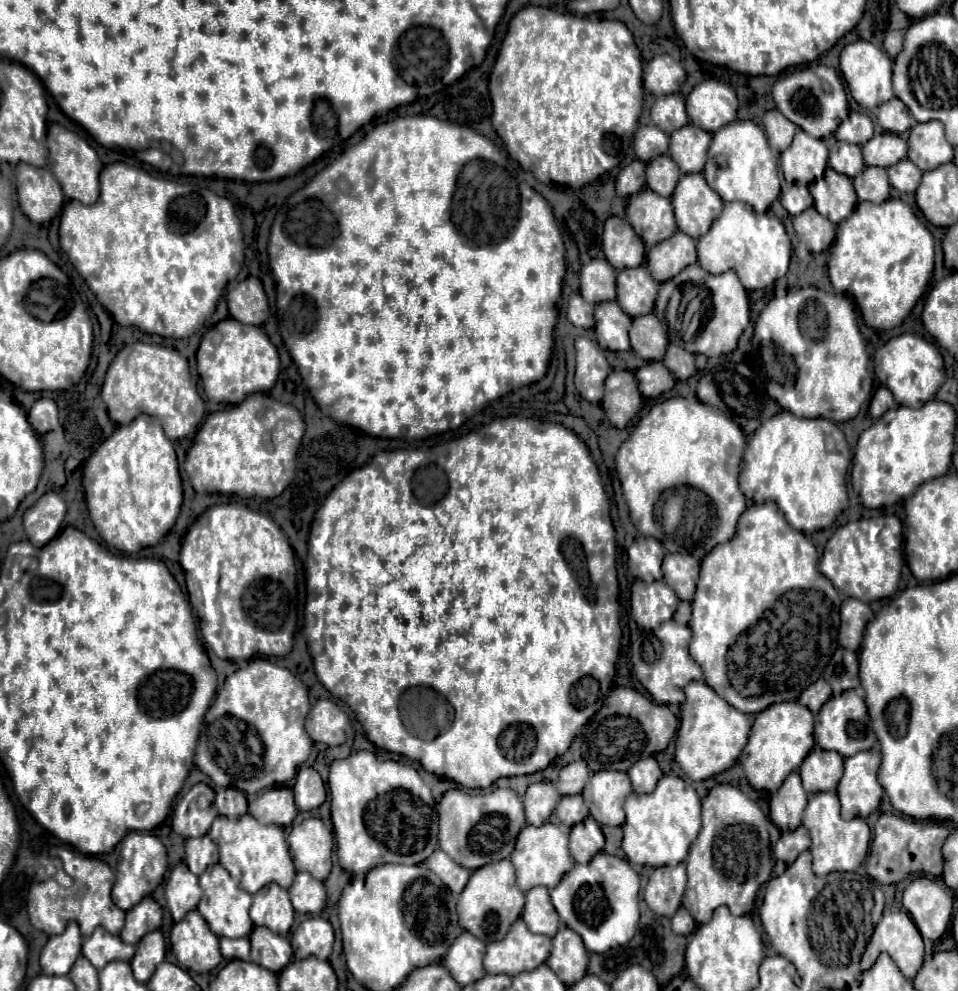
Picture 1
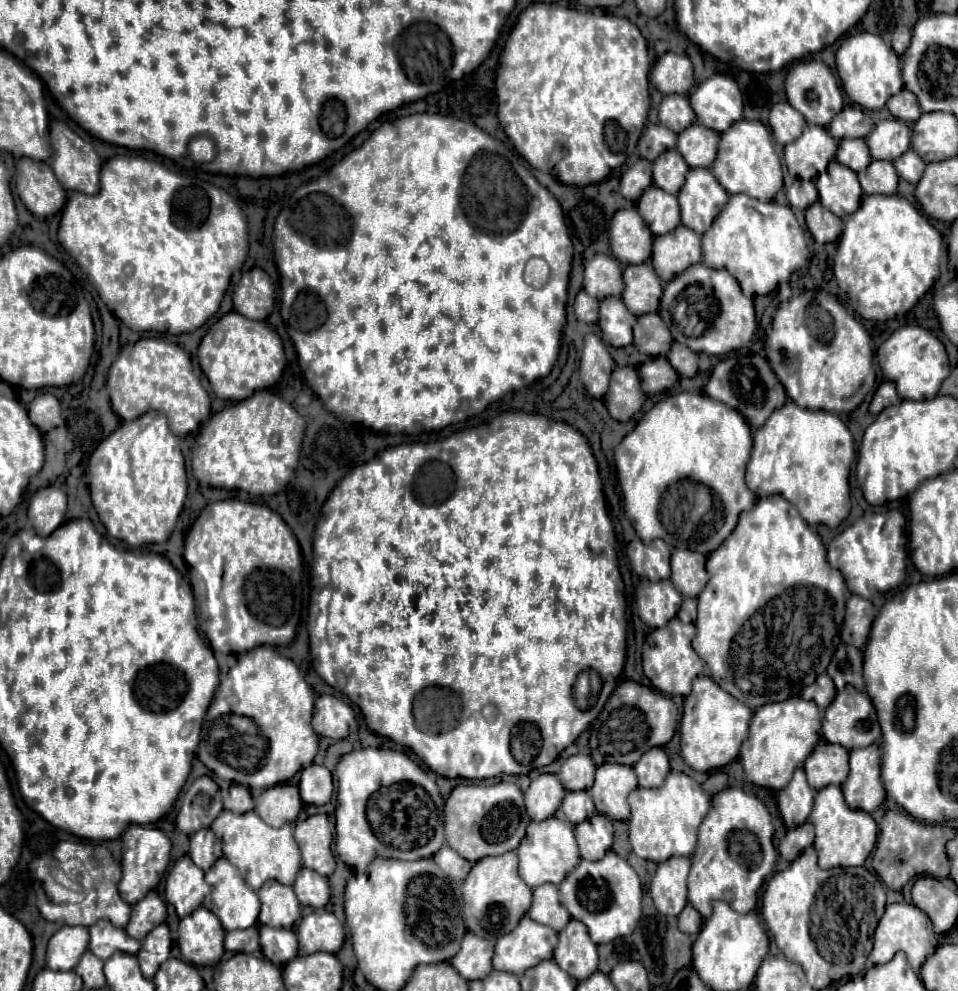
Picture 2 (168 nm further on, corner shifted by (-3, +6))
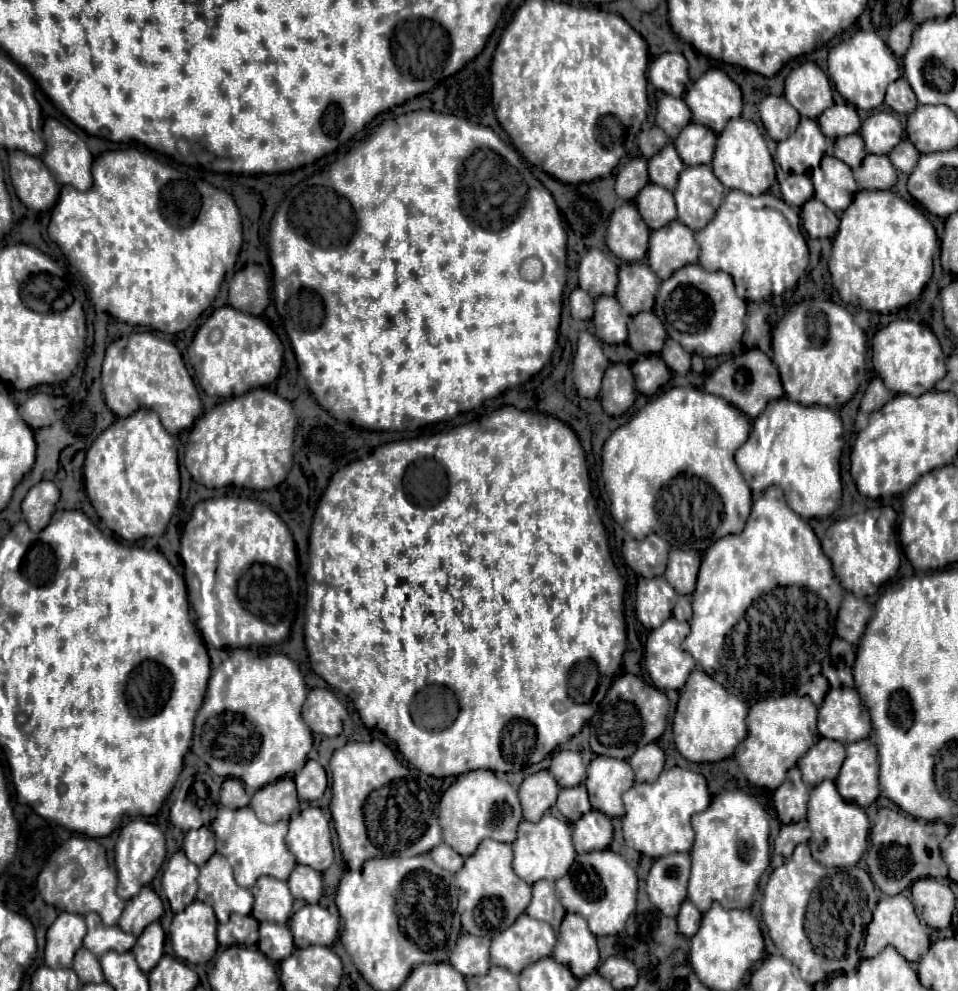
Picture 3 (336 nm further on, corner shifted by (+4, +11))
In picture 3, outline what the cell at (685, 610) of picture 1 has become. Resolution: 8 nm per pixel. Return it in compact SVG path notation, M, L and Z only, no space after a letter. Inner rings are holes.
M680 596L678 602L676 602L676 606L674 606L672 616L674 616L676 620L680 620L680 622L690 620L690 616L692 616L692 608L690 608L690 604L692 604L692 596Z

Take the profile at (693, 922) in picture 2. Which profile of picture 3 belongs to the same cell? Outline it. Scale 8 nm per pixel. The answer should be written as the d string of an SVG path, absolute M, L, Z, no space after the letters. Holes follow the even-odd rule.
M684 900L682 906L680 906L680 912L678 912L676 920L678 920L678 932L690 938L690 936L694 936L698 932L702 914L696 910L696 906L690 900Z

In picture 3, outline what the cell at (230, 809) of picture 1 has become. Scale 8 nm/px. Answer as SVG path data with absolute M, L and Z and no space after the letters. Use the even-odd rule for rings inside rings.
M226 778L220 790L220 804L230 810L236 810L236 808L248 806L248 802L250 802L250 796L244 792L244 784L236 778Z

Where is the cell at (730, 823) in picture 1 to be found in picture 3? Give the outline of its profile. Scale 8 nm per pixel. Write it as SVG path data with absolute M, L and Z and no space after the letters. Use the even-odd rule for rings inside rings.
M724 790L712 800L708 810L692 816L696 832L692 856L692 878L688 886L688 900L696 904L700 912L708 912L712 902L720 902L724 908L750 908L758 890L760 876L770 864L770 815L752 795L740 790Z

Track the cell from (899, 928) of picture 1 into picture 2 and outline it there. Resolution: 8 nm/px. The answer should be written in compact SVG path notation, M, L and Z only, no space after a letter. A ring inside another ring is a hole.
M893 903L887 905L875 935L873 935L873 951L869 953L867 961L869 965L877 965L877 963L887 963L893 959L893 955L897 951L903 951L907 955L907 961L911 965L911 969L915 969L915 973L919 973L921 965L925 963L927 955L929 955L929 931L927 931L927 917L921 909L917 909L915 905L909 903Z

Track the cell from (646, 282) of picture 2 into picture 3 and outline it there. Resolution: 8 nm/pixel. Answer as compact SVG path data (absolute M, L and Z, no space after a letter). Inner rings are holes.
M646 262L624 264L618 272L618 292L616 298L628 316L652 310L654 296L658 290L658 276L648 268Z

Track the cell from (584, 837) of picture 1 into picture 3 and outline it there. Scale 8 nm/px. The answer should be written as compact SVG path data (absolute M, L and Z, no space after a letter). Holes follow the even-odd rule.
M592 810L574 824L574 834L572 834L574 848L578 854L606 850L612 842L612 834L614 834L612 820L606 814Z

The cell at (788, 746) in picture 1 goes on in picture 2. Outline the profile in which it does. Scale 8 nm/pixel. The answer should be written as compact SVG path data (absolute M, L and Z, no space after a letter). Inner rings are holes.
M797 697L759 707L749 725L749 737L741 745L739 753L739 761L745 769L745 779L759 787L781 791L791 781L793 771L803 767L803 761L813 751L815 743L819 741L817 731L821 731L821 717L813 701L801 699L801 711Z

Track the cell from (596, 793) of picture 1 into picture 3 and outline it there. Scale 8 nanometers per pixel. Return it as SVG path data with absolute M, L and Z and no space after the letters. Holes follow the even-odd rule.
M596 756L588 766L586 788L592 808L620 818L624 816L622 794L634 784L634 772L626 760Z

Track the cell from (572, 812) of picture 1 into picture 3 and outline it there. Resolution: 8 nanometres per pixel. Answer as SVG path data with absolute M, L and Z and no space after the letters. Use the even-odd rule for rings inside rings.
M580 784L576 788L564 788L564 790L560 790L556 806L558 806L558 810L570 822L576 822L582 814L586 814L586 812L592 810L590 802L588 802L588 792L586 792L584 784Z

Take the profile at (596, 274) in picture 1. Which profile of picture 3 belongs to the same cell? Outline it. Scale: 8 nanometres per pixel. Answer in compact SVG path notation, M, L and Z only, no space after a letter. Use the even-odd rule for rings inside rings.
M590 248L578 268L580 288L588 292L592 298L598 298L602 294L614 296L616 294L616 272L618 272L618 266L602 250Z

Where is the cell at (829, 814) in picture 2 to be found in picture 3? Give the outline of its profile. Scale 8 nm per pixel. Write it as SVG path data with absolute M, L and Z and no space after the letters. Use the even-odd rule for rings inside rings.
M824 780L812 790L808 800L808 824L812 830L812 856L824 866L854 866L868 848L870 822L866 812L858 804L844 802L832 780Z

